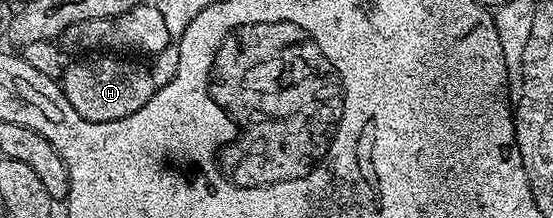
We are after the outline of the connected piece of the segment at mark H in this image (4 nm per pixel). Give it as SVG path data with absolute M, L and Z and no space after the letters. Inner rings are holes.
M90 57L79 58L82 59L79 63L71 62L60 80L62 92L68 97L72 109L76 109L76 113L80 113L82 119L87 119L93 123L111 123L120 117L128 117L132 113L144 109L144 105L148 105L148 101L154 95L156 88L154 79L145 66L142 68L138 63L129 63L126 60L129 58L126 57L110 57L114 59L86 58Z

